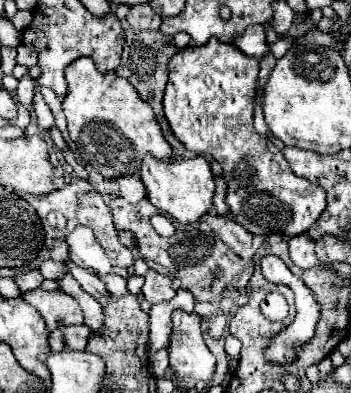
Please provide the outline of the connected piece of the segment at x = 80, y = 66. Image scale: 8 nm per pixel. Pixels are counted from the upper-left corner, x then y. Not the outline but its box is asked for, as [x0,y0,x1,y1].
[62,57,170,179]

